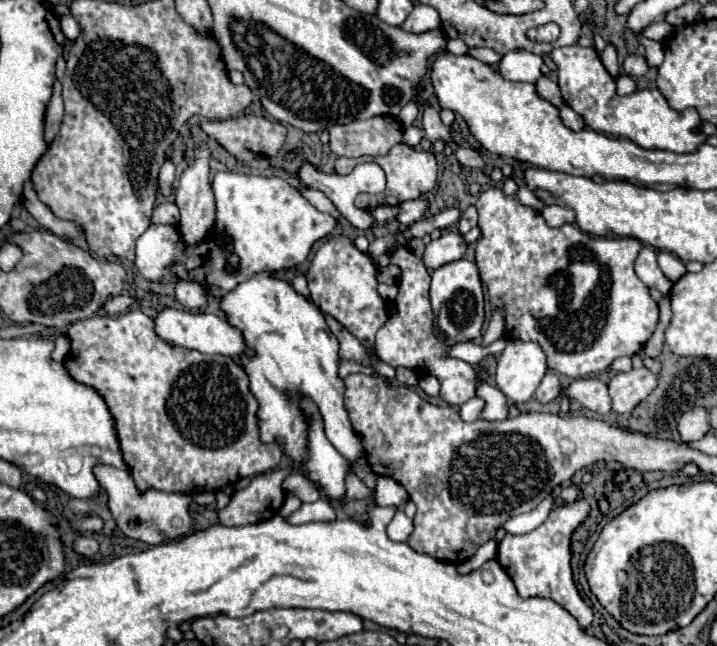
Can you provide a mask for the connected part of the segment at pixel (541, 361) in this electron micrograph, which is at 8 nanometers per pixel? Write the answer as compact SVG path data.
M507 338L507 346L497 360L497 388L509 402L519 406L531 400L545 372L545 352L537 342Z

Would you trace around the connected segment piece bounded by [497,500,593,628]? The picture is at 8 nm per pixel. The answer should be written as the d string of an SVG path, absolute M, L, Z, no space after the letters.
M579 500L575 504L561 504L555 506L549 514L549 518L531 534L525 536L513 536L505 534L505 538L499 544L497 550L497 562L501 568L511 576L511 580L517 586L519 596L531 598L551 598L567 612L571 612L581 628L587 628L593 622L593 610L583 602L579 596L575 582L573 582L573 572L571 572L571 536L575 528L587 520L591 512L591 506L585 500Z

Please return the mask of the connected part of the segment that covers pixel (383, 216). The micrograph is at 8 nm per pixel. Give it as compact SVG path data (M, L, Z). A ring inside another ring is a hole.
M377 206L377 208L373 208L369 214L371 214L379 224L385 224L385 222L395 220L395 216L397 216L397 206Z

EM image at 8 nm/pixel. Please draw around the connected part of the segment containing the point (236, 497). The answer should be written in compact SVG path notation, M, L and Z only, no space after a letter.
M277 468L259 474L251 484L231 496L227 508L219 510L219 520L223 526L245 526L261 520L273 518L285 498L283 480L293 472L293 468Z

